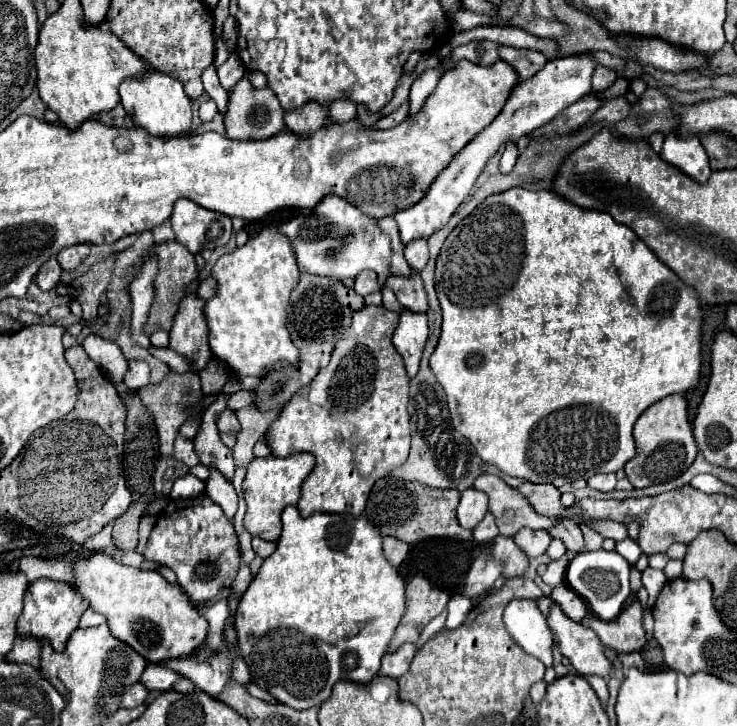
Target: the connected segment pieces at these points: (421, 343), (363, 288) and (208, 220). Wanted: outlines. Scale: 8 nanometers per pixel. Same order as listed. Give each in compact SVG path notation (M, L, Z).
M401 313L399 325L393 333L393 345L401 353L409 377L415 377L419 359L427 341L427 315L425 313Z
M363 271L363 273L359 273L357 277L355 277L355 291L359 293L359 295L369 295L369 293L373 293L373 291L381 291L383 287L379 285L379 279L375 277L375 273L371 273L371 271Z
M189 199L175 201L171 225L175 231L175 239L191 253L201 253L205 249L213 251L215 247L227 245L233 231L231 217L203 209Z

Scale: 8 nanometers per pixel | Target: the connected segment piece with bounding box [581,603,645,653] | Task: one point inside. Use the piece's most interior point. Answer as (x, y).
(625, 633)

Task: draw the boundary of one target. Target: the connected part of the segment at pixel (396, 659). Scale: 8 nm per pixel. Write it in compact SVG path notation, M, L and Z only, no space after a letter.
M405 643L395 653L385 653L383 661L381 661L379 675L391 677L391 679L399 679L401 675L405 675L409 671L415 651L417 651L417 647L413 643Z

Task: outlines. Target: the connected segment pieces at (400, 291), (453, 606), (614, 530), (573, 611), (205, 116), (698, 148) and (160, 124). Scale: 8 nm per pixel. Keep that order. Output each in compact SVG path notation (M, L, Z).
M411 273L411 277L391 277L387 281L389 289L397 295L399 303L409 311L427 311L427 295L423 289L423 281L417 273Z
M453 593L449 603L447 603L447 623L445 623L445 627L455 629L461 621L465 621L471 607L473 605L471 605L469 597L463 597L461 593Z
M591 521L589 523L595 531L599 531L601 535L615 539L615 541L623 541L627 539L627 525L623 523L613 523L613 521Z
M561 585L561 587L555 587L553 593L551 593L551 599L557 601L563 609L563 613L573 619L573 621L581 621L585 615L587 615L587 605L585 601L575 593L571 591L567 585Z
M212 99L208 100L206 104L202 104L199 108L199 116L203 123L211 121L217 113L217 105Z
M675 131L665 135L661 147L661 159L675 165L695 181L705 183L711 175L711 167L707 165L707 151L703 149L697 135L681 137Z
M149 71L143 79L133 79L133 81L123 81L119 87L121 93L121 103L131 115L133 123L139 125L141 129L147 129L151 135L161 135L161 137L183 137L189 135L191 129L191 101L183 91L183 85L173 79L167 73L161 71Z

